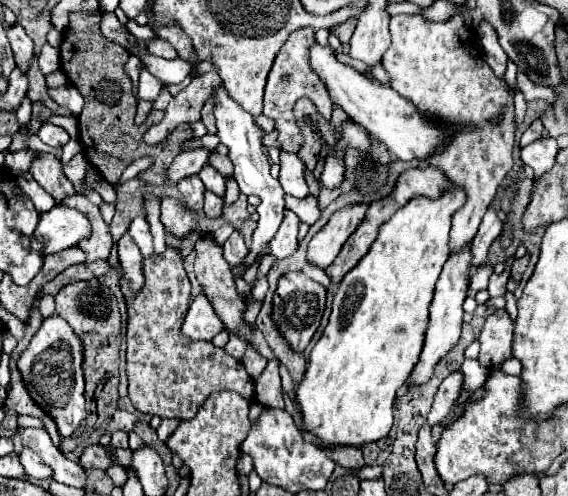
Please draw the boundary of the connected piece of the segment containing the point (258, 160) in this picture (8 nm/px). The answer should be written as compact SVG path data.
M219 86L213 94L213 98L217 100L215 104L215 118L217 118L217 134L221 138L221 142L229 148L229 158L235 166L235 180L241 188L243 194L255 194L261 198L261 204L257 206L257 214L259 214L259 222L257 222L257 228L253 232L253 238L251 238L251 246L249 246L249 254L243 258L241 266L233 266L231 272L233 276L243 276L247 272L247 268L251 264L255 264L259 260L259 256L263 254L265 248L269 248L269 242L271 238L275 236L275 232L279 230L279 224L283 222L283 212L285 212L285 192L279 184L279 180L275 180L273 176L269 176L269 158L265 156L263 152L263 144L261 144L261 130L259 126L253 122L253 116L249 116L249 112L245 112L235 100L229 98L229 94L225 92L223 86Z

